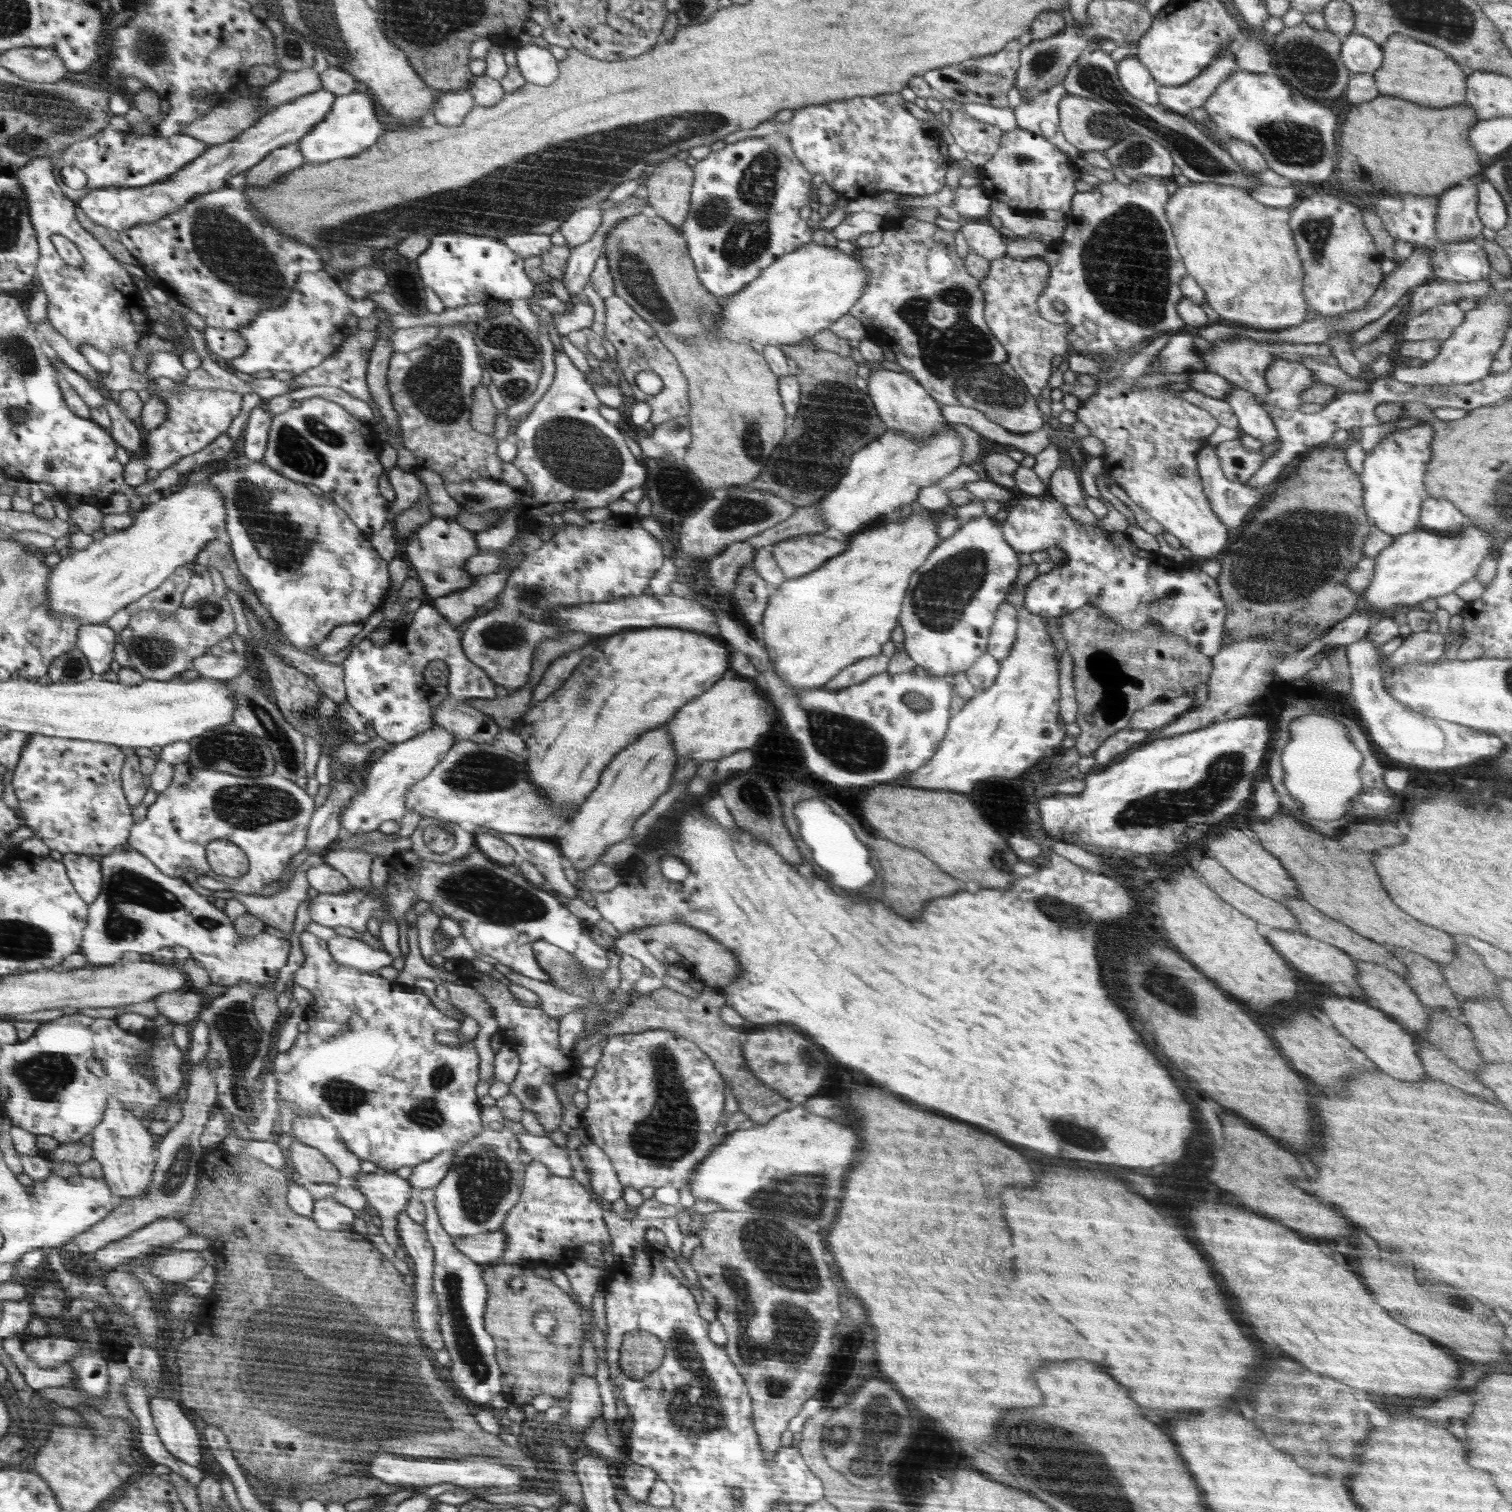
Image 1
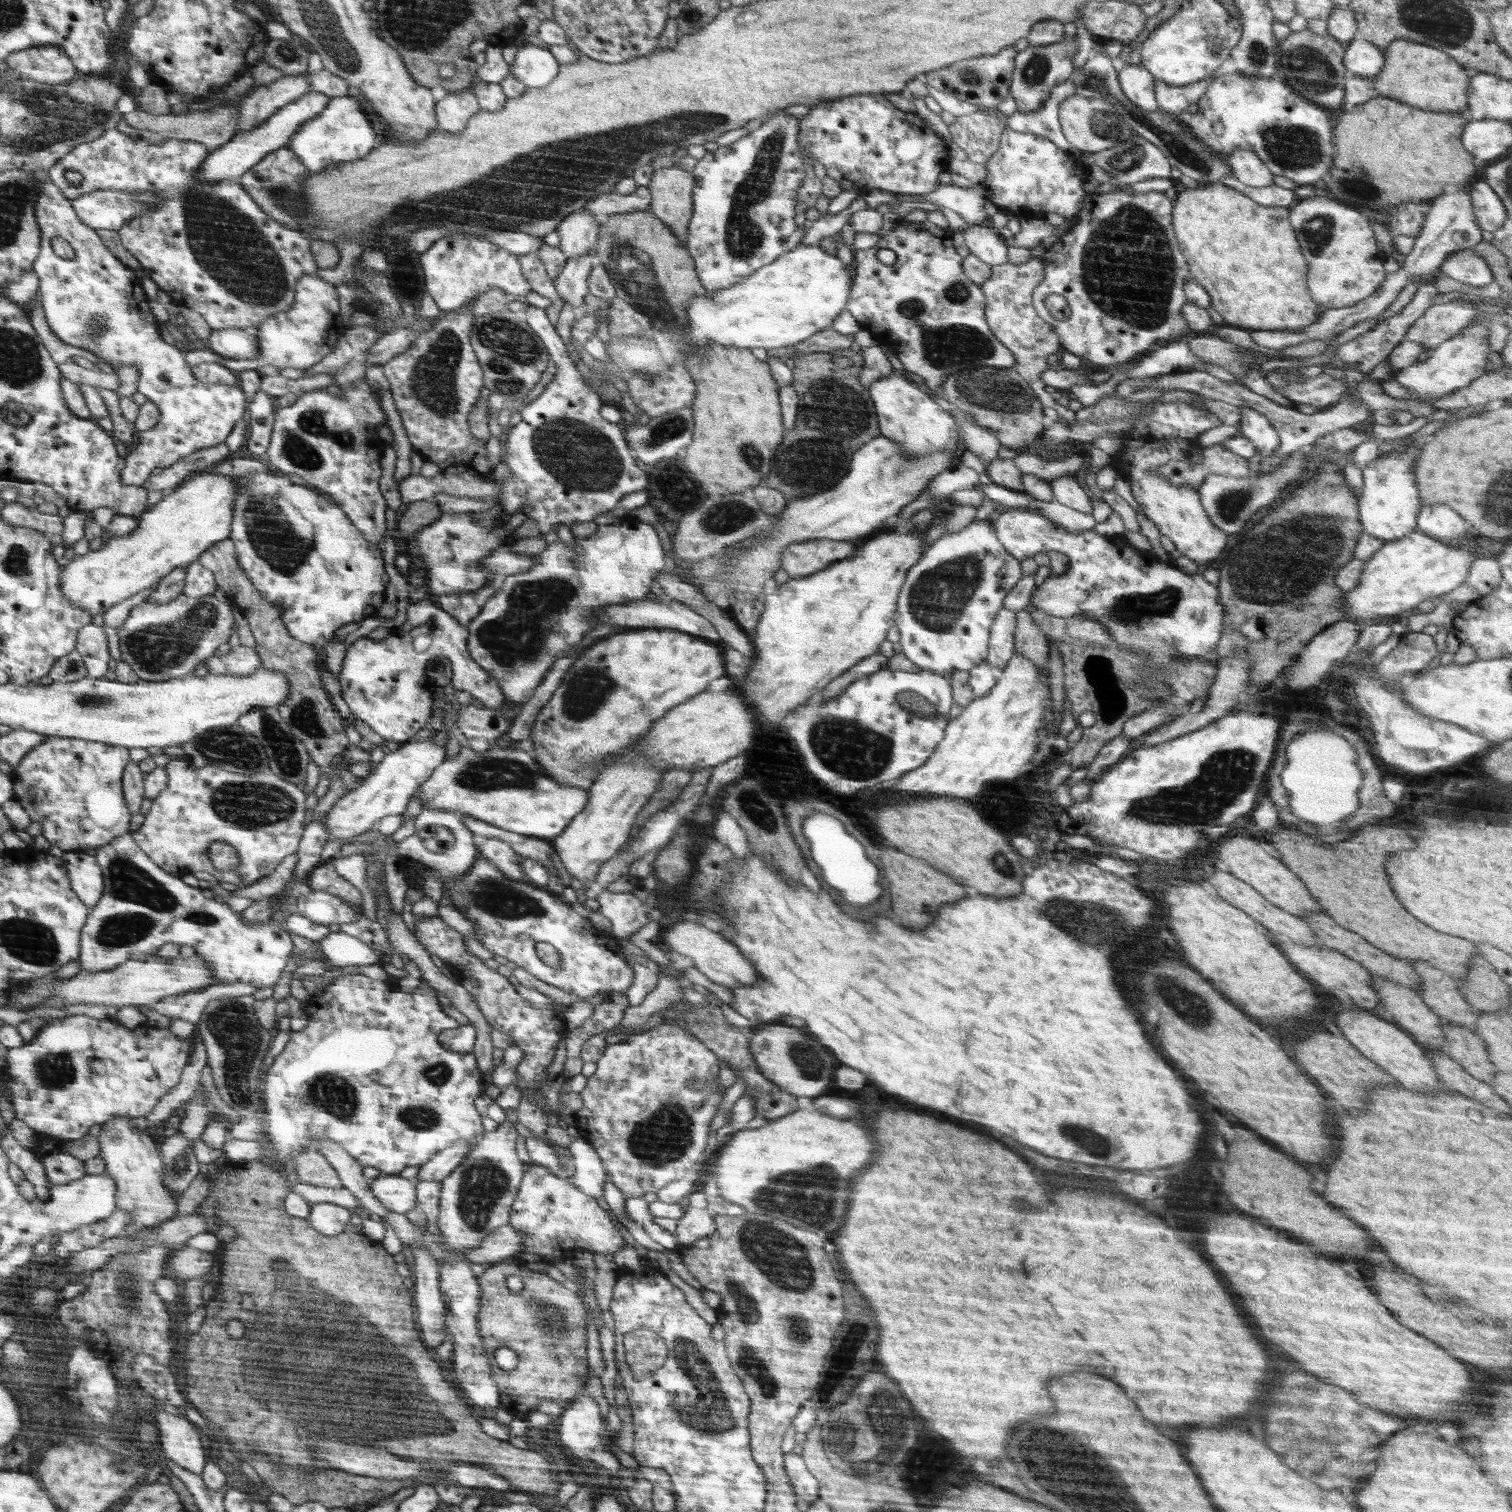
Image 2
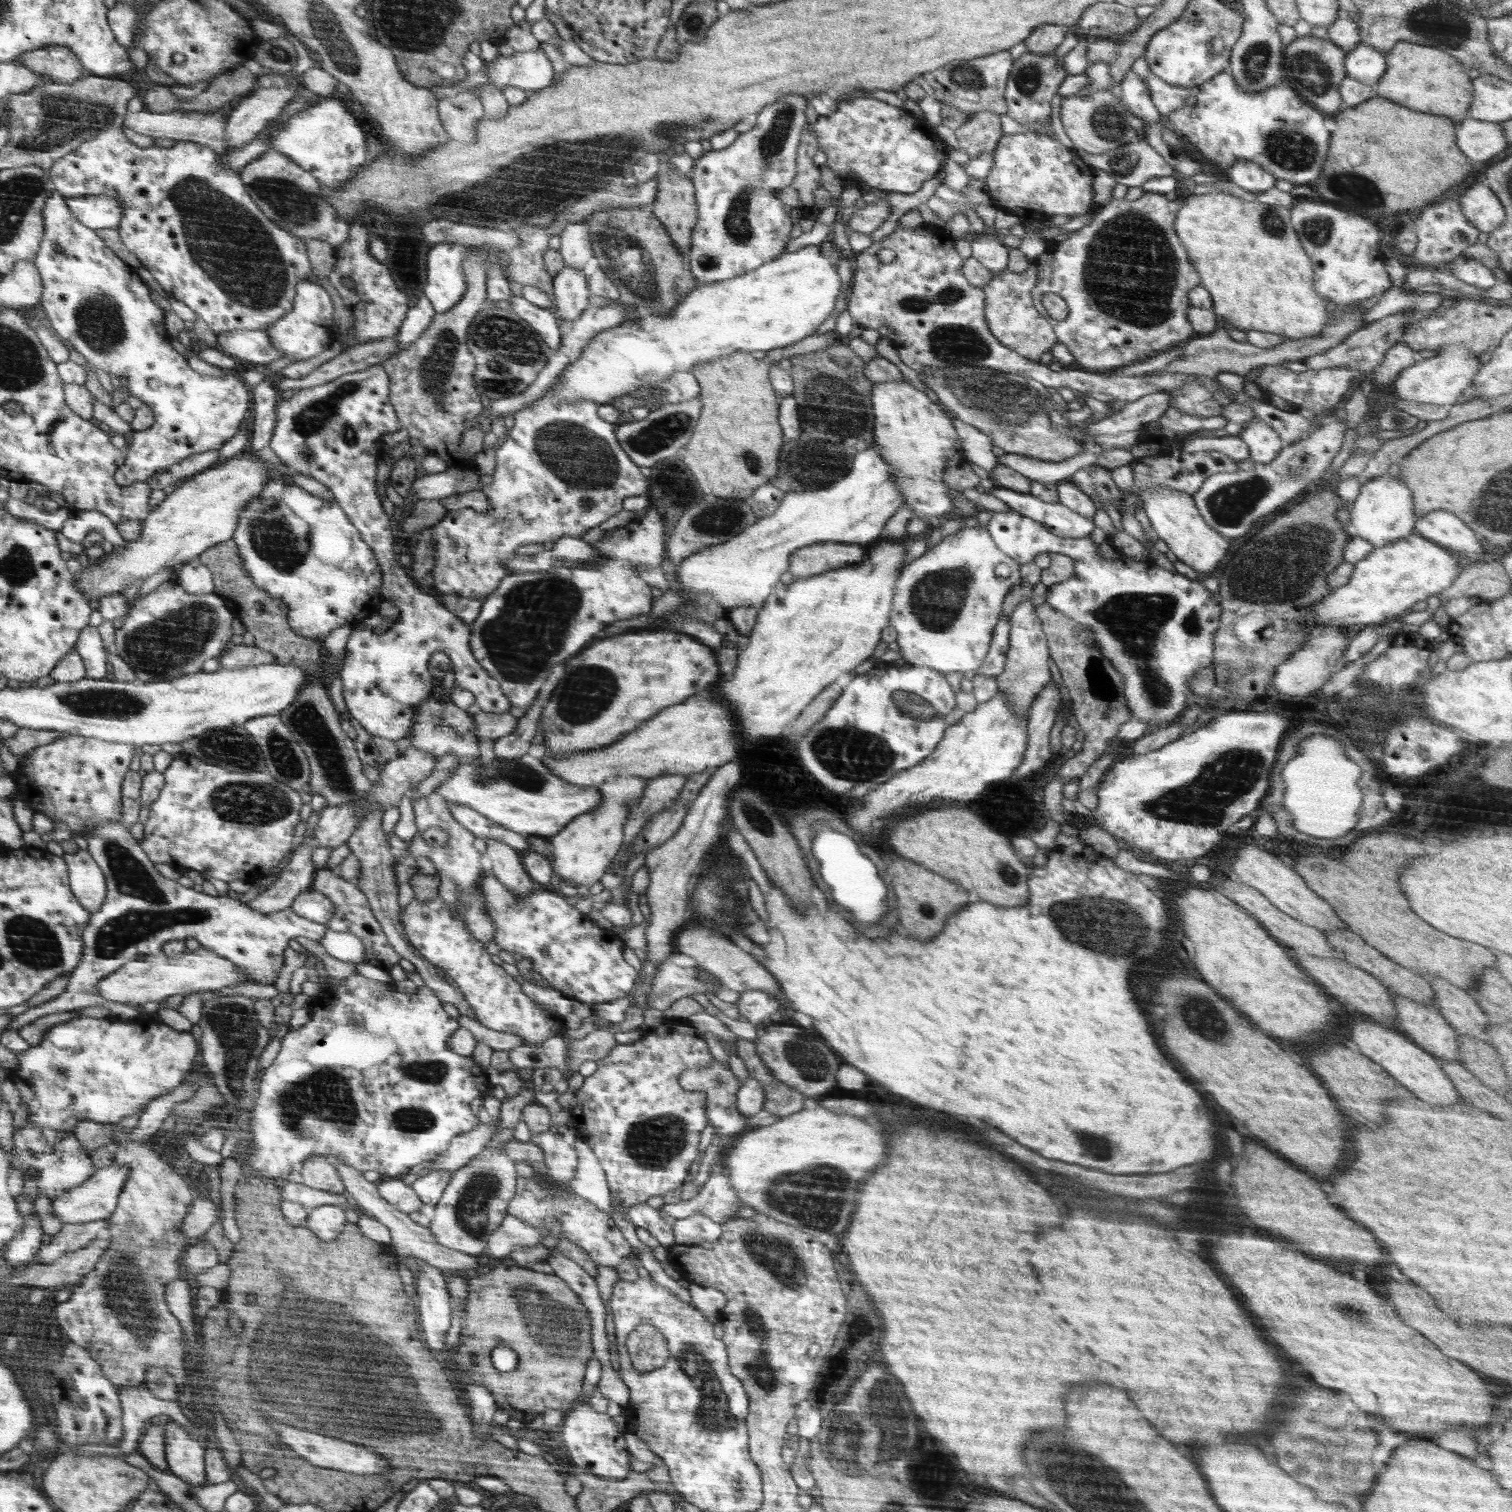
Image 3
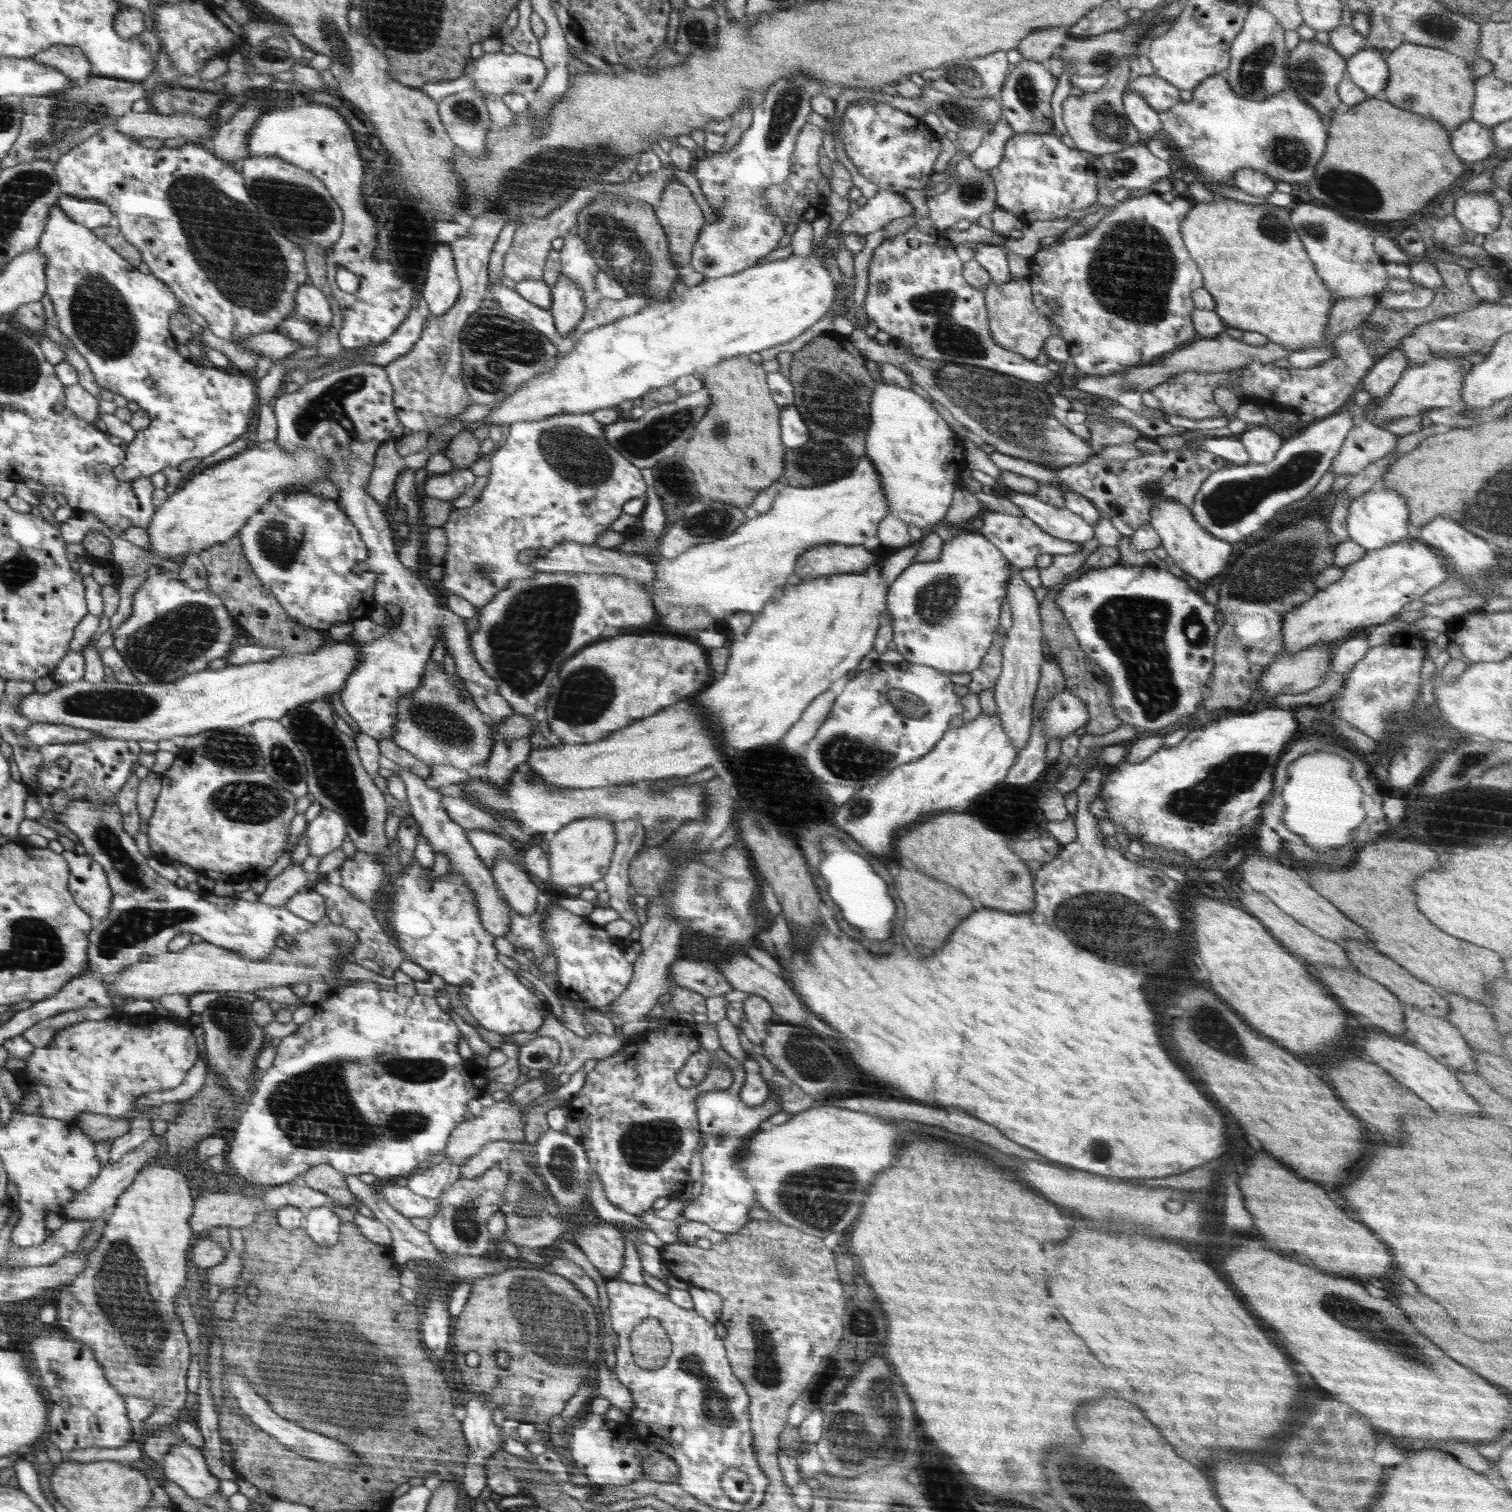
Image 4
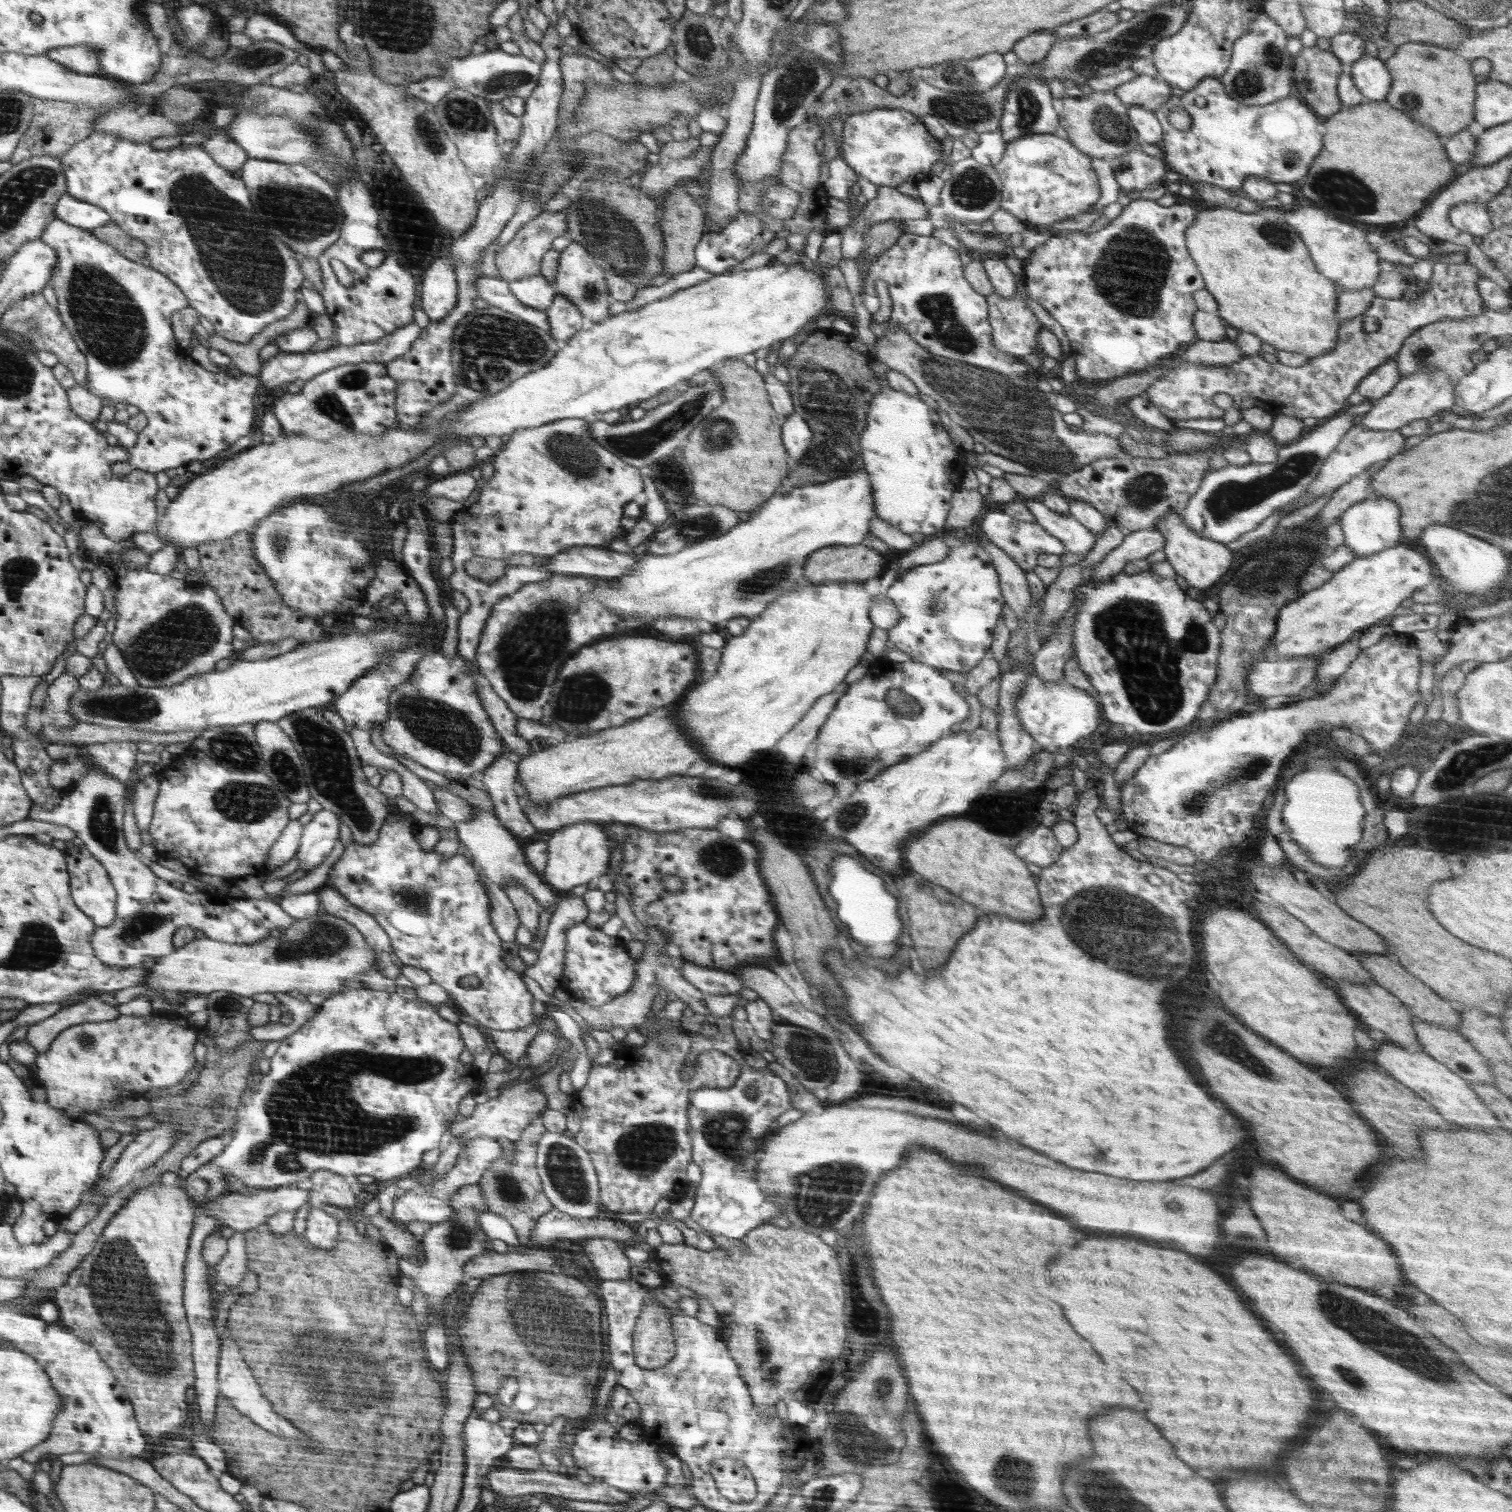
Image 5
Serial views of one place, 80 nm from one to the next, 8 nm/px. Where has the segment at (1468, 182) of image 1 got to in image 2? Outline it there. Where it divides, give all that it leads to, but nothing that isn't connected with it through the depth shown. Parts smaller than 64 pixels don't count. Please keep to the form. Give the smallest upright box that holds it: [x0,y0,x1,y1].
[1249,188,1482,350]

